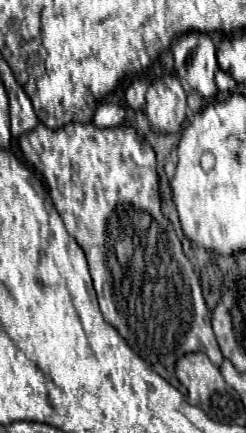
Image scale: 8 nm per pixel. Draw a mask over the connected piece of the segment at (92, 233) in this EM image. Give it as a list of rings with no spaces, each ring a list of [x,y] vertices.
[[[38,123],[32,131],[24,133],[18,143],[24,157],[42,171],[48,193],[64,219],[68,233],[82,245],[88,257],[90,275],[94,279],[104,319],[116,327],[126,343],[146,361],[158,361],[168,369],[180,357],[204,351],[210,361],[220,367],[224,355],[210,325],[200,281],[182,253],[180,239],[170,221],[160,213],[156,155],[152,147],[132,127],[98,129],[92,123],[68,123],[54,131]]]

